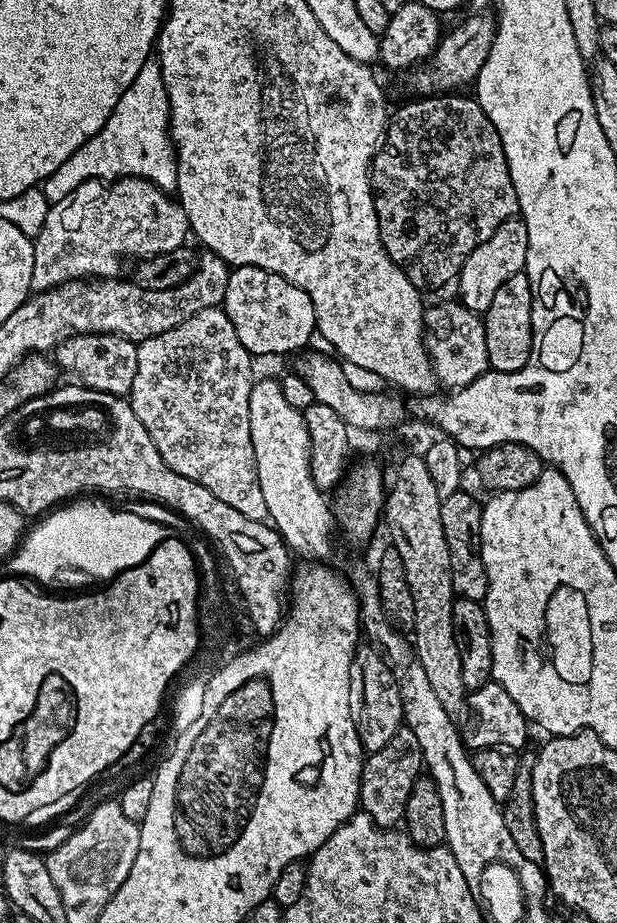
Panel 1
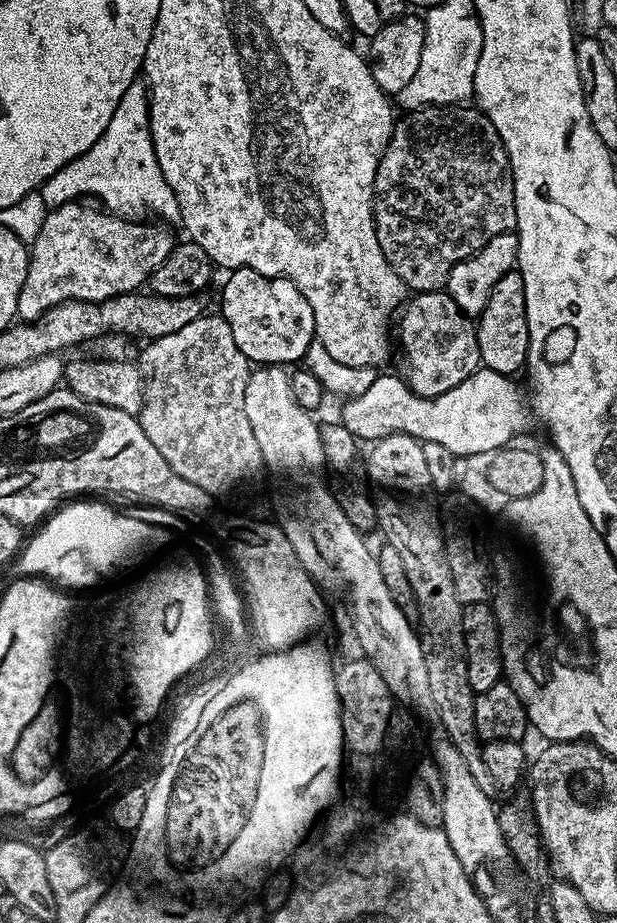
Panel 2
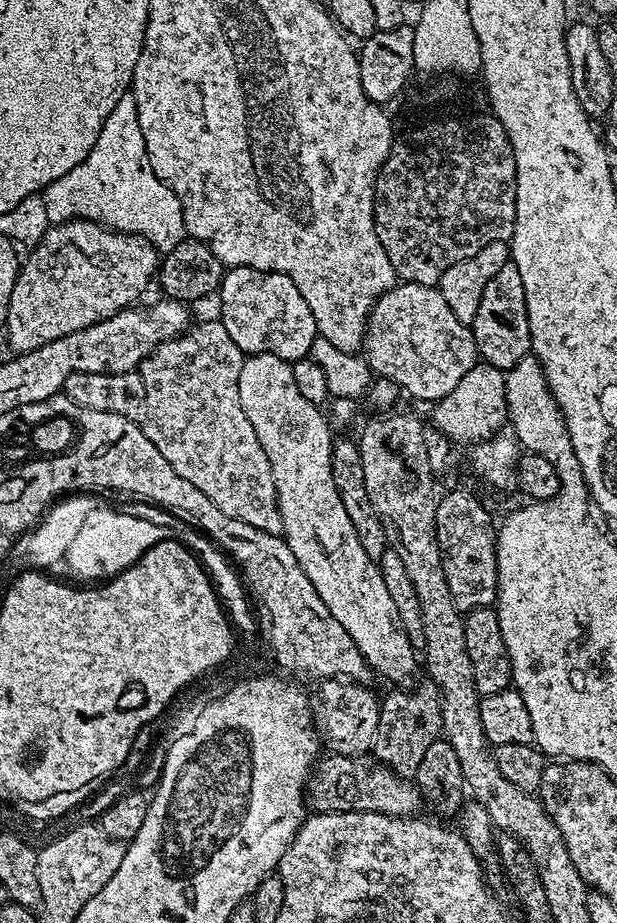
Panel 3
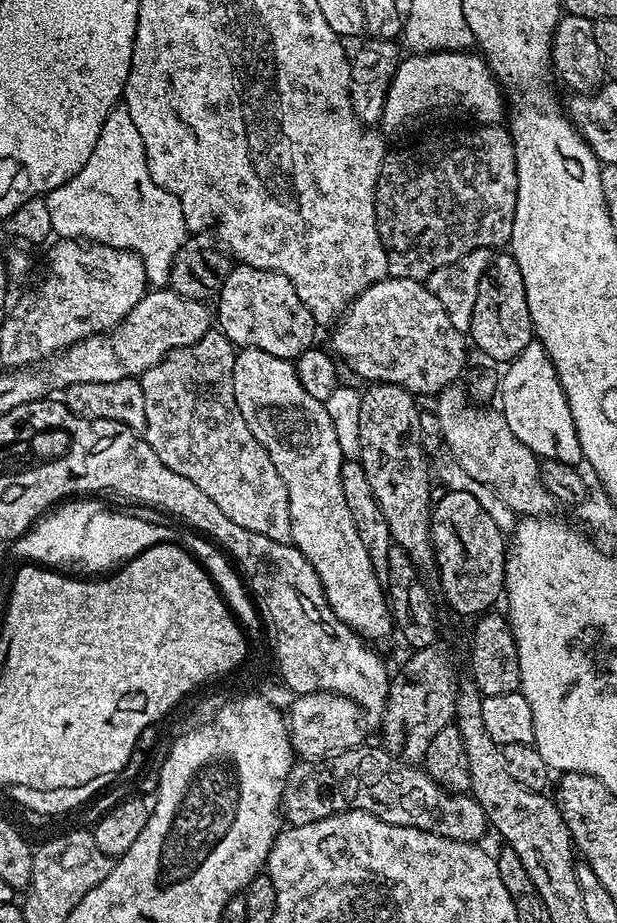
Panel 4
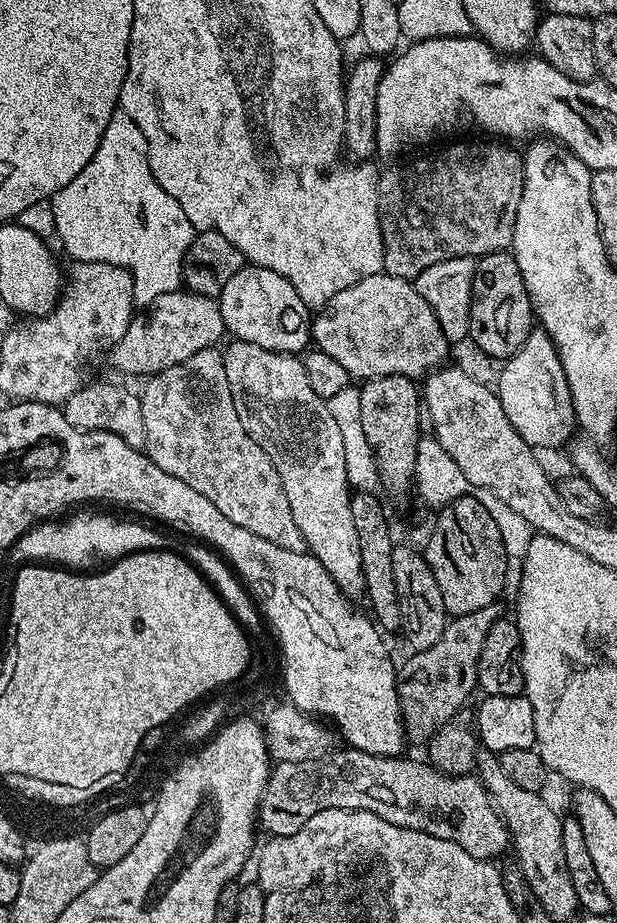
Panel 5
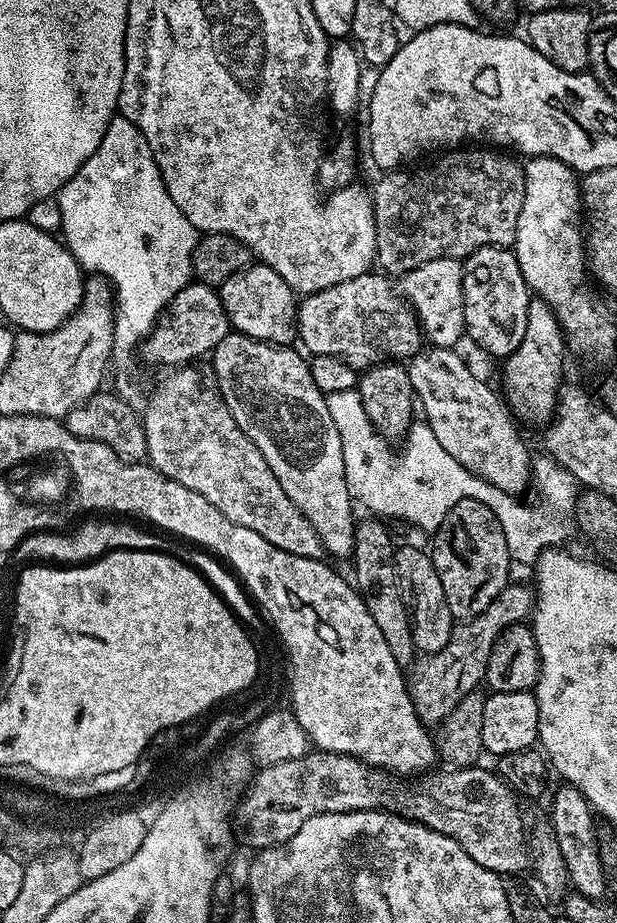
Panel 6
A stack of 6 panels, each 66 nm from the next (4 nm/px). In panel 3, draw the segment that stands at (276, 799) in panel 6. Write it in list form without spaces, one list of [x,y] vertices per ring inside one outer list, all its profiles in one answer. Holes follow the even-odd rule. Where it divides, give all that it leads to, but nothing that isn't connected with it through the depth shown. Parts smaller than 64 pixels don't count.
[[[372,754],[326,756],[316,762],[306,785],[306,804],[313,813],[377,812],[387,816],[412,818],[422,808],[420,789],[411,779],[399,776],[393,768],[389,768],[383,759]]]

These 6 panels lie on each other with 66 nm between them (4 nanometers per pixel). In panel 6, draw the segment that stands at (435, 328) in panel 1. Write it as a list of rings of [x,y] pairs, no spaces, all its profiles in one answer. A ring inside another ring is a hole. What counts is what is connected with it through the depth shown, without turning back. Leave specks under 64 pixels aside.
[[[368,273],[352,278],[338,286],[326,290],[307,293],[297,305],[297,337],[303,342],[309,355],[322,354],[340,357],[357,372],[367,371],[373,364],[383,363],[385,359],[398,362],[409,360],[422,350],[423,331],[419,326],[415,312],[403,302],[400,294],[392,287],[391,281],[382,274]]]

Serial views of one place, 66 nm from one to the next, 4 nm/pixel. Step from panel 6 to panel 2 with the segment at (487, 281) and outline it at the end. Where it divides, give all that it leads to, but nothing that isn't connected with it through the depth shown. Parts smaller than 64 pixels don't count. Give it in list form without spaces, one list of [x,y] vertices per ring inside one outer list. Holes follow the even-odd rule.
[[[519,270],[508,272],[490,290],[486,310],[476,324],[481,365],[503,376],[512,376],[528,363],[528,323],[526,322],[526,290]]]

